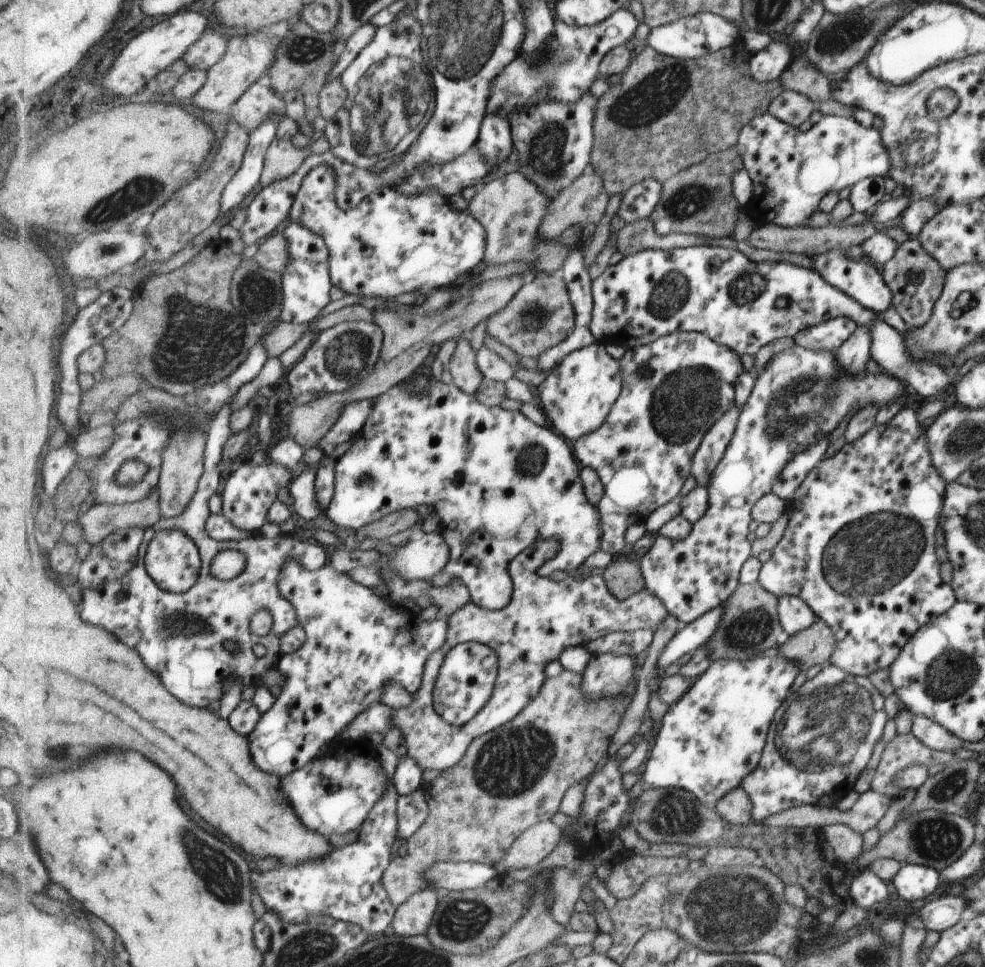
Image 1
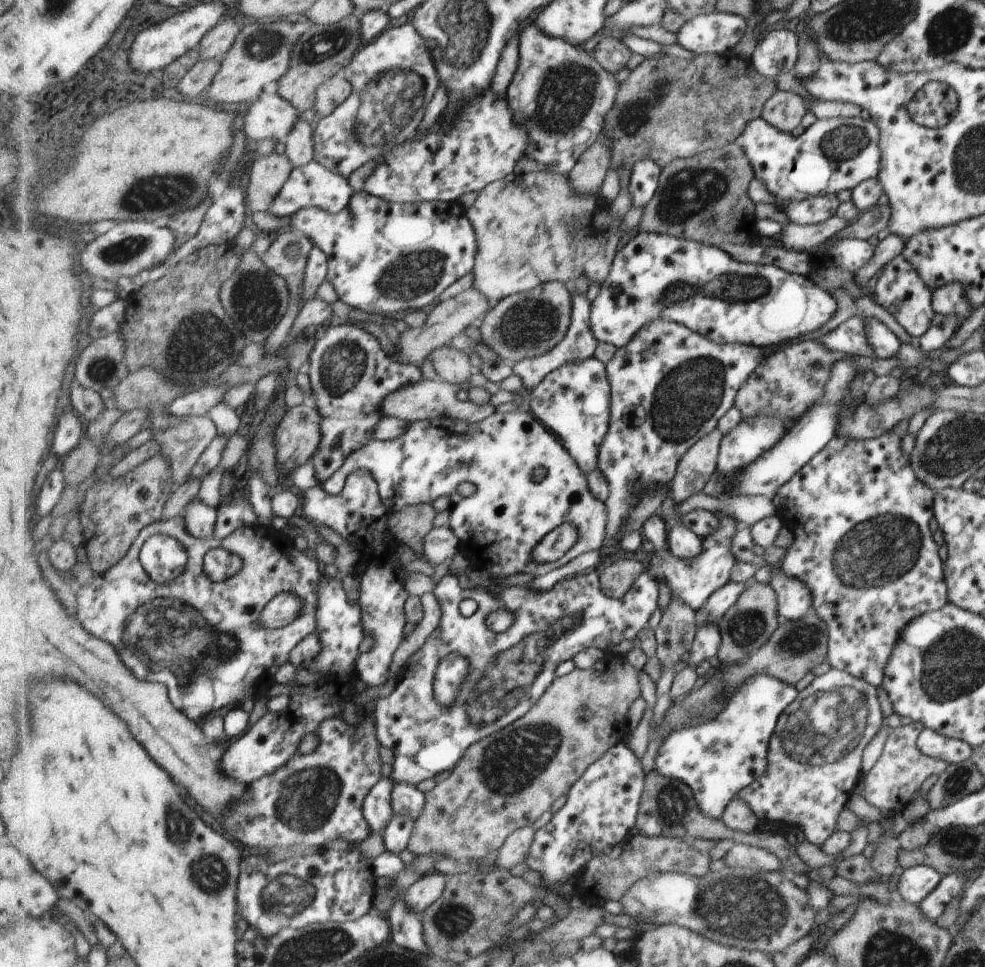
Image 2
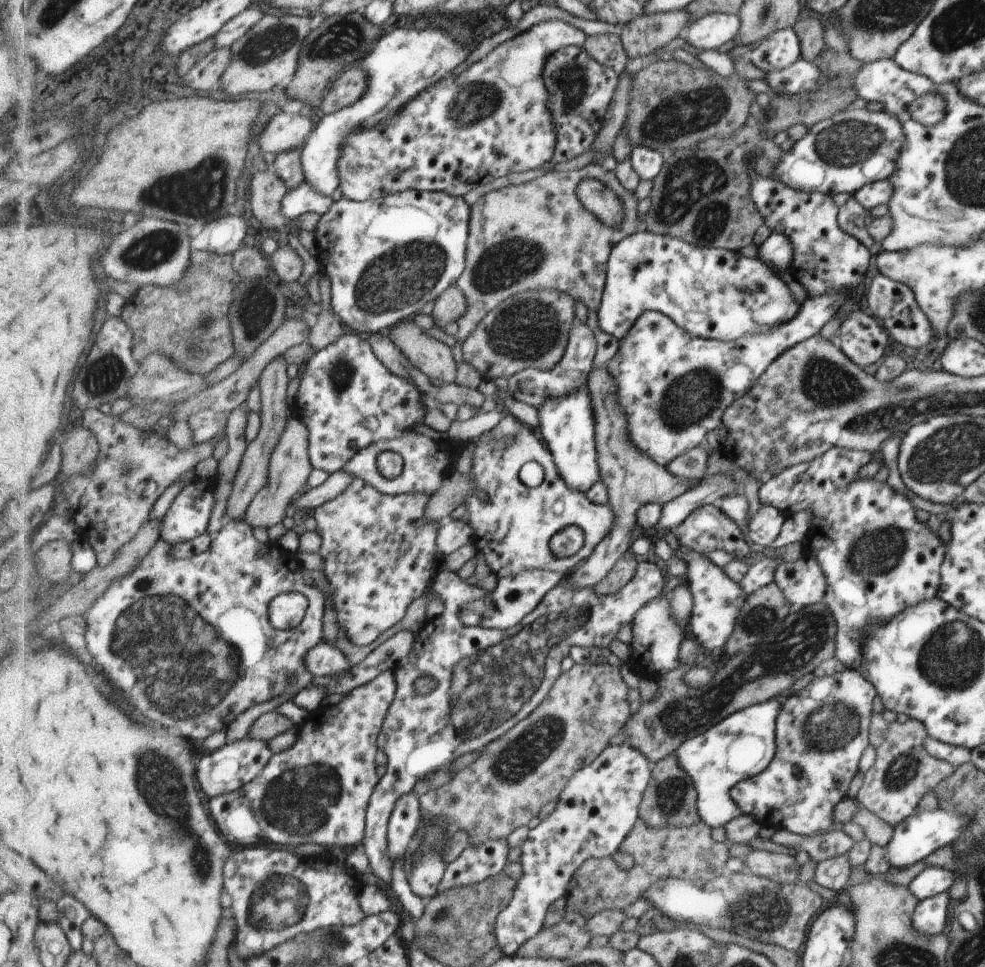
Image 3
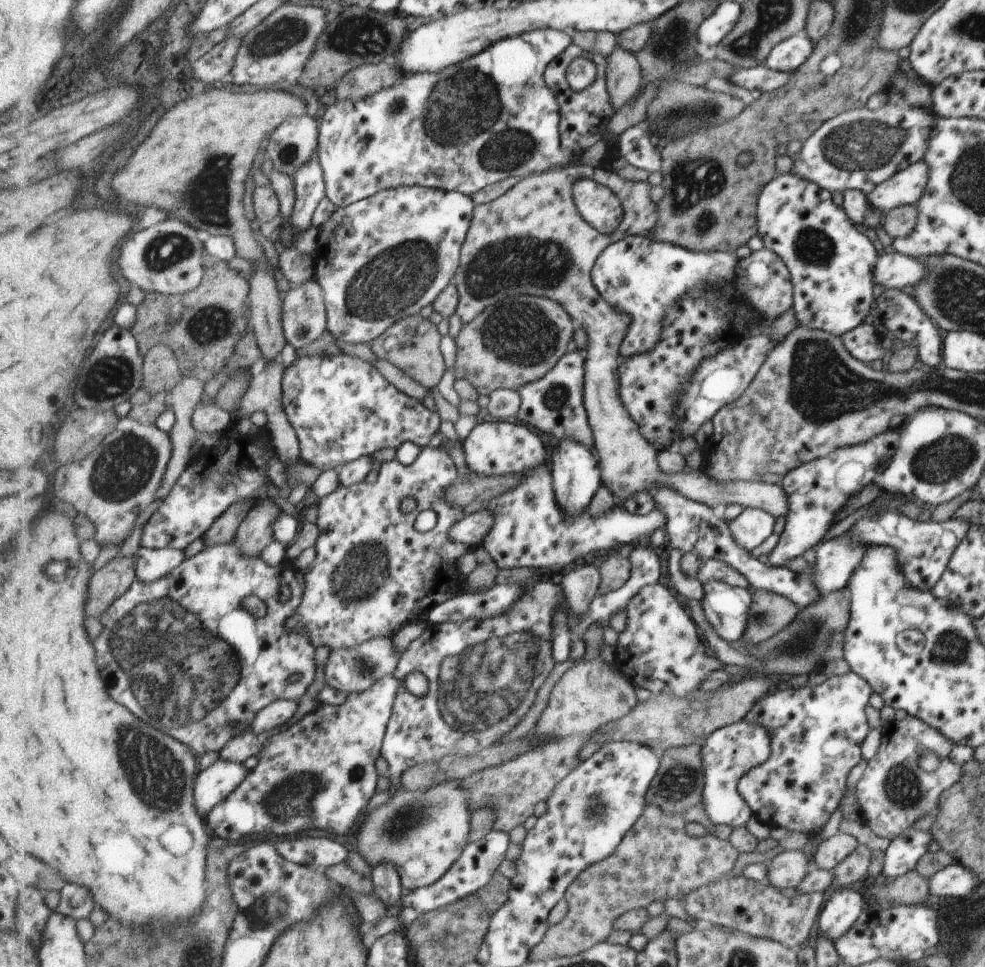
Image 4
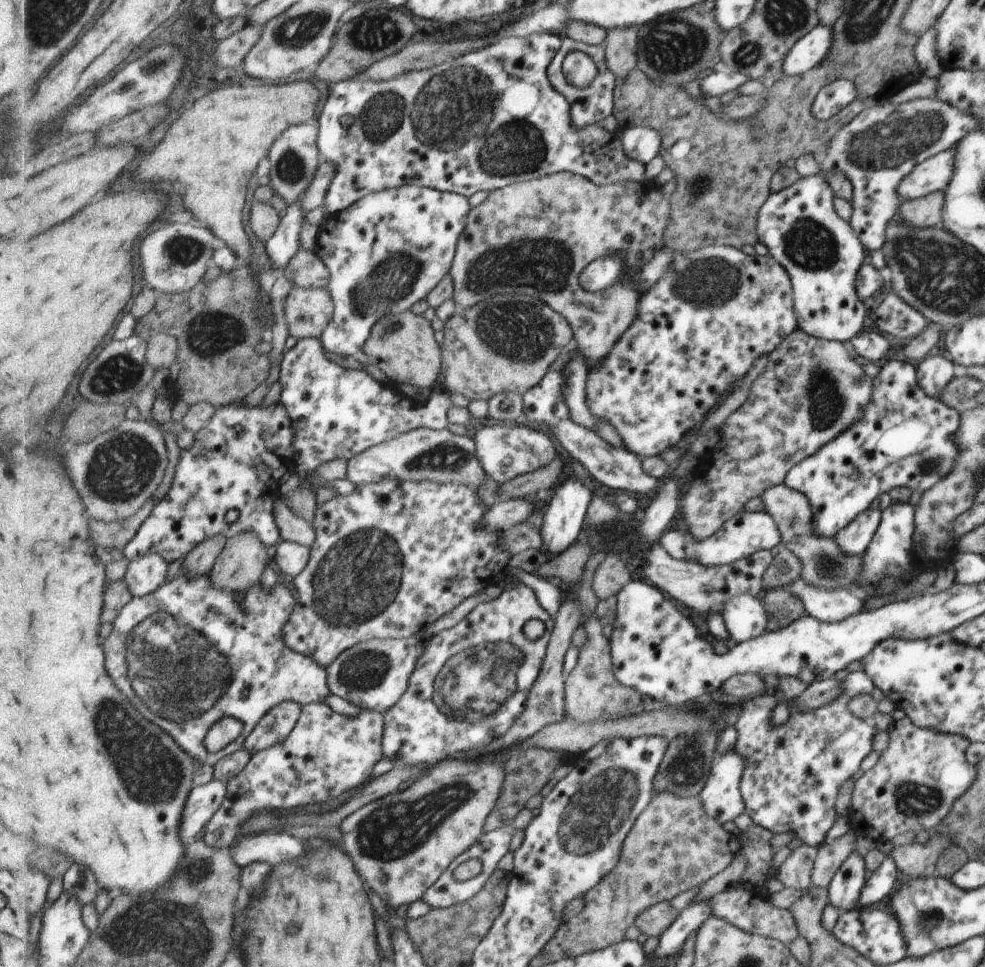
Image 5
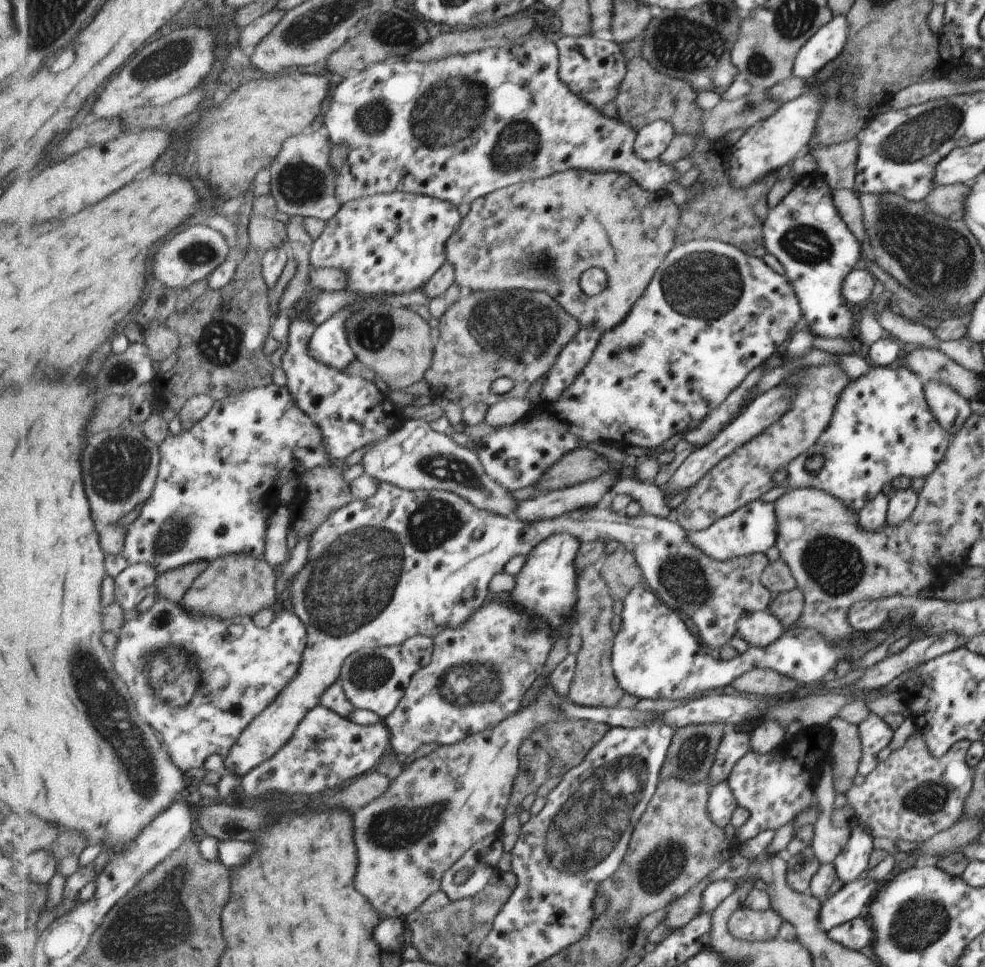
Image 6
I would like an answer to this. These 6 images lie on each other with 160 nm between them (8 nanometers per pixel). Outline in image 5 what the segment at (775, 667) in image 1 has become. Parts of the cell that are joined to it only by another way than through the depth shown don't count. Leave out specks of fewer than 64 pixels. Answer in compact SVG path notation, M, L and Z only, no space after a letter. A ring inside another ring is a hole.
M735 748L715 756L706 784L699 797L706 814L715 822L733 821L743 814L745 802L741 795L742 770L745 758Z

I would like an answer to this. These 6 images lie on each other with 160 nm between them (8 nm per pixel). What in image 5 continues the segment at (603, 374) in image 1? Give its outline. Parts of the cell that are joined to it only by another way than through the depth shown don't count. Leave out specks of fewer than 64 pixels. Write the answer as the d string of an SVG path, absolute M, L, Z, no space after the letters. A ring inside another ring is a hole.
M575 476L559 483L559 487L550 500L549 508L546 510L545 524L542 526L542 538L545 541L543 541L542 550L539 551L549 555L547 561L551 561L556 556L563 554L570 546L578 542L578 538L584 529L593 495L594 493L583 482L579 482Z

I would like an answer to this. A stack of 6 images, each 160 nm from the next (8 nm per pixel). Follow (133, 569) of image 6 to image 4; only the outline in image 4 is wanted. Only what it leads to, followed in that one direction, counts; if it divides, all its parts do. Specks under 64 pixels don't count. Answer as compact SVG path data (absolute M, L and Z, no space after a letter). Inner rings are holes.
M140 547L136 556L136 580L152 583L183 564L185 552L174 548L152 549Z

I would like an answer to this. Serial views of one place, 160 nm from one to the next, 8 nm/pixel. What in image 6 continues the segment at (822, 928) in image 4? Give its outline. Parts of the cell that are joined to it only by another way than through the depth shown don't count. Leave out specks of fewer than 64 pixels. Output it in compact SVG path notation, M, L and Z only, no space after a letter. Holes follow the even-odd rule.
M859 822L850 824L850 835L841 852L832 862L837 880L842 884L857 879L867 870L869 853L873 850L868 828Z

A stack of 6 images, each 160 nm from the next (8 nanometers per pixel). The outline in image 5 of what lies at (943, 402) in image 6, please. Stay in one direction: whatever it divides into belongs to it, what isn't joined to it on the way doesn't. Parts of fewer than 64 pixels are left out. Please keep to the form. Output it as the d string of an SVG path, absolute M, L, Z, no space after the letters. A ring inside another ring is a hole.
M937 350L927 354L919 361L917 381L928 396L939 399L946 384L955 374L956 366Z

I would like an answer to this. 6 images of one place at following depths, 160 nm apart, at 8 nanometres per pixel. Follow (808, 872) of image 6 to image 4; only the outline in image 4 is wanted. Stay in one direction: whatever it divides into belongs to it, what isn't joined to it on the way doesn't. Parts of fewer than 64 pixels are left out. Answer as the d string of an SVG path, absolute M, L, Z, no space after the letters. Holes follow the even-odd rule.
M802 849L781 851L767 862L766 880L775 888L796 888L807 874L809 860Z

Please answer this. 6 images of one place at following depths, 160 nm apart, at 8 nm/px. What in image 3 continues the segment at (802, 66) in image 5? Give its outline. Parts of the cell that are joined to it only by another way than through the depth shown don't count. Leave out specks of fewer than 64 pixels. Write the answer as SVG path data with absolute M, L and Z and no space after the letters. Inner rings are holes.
M787 27L758 42L746 56L759 70L780 71L801 56L801 41L795 30Z

